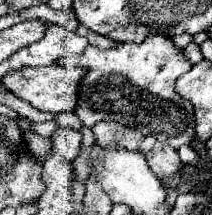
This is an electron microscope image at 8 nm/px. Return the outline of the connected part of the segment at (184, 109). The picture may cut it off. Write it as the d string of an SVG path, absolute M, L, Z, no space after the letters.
M149 36L141 44L117 44L111 50L99 50L87 46L77 60L77 66L85 66L85 84L89 98L79 104L79 120L91 128L99 120L117 120L125 126L151 134L159 142L173 146L191 144L195 138L195 114L193 104L175 94L177 76L191 70L191 62L185 58L183 48L177 48L167 36Z

